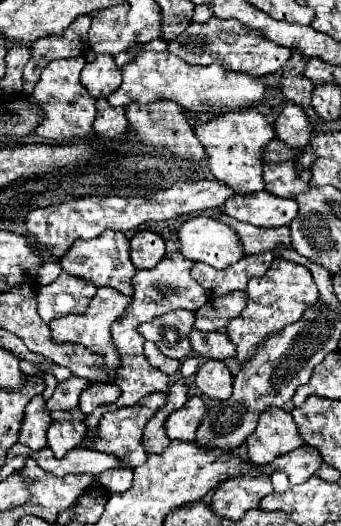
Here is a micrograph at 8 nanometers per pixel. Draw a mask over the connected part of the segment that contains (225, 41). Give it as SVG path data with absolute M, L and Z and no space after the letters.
M216 17L206 23L190 23L182 35L168 43L168 51L182 57L190 65L212 65L218 61L228 71L248 73L256 77L278 71L286 63L286 59L290 59L288 47L268 41L260 31L254 31L234 19L222 21Z

